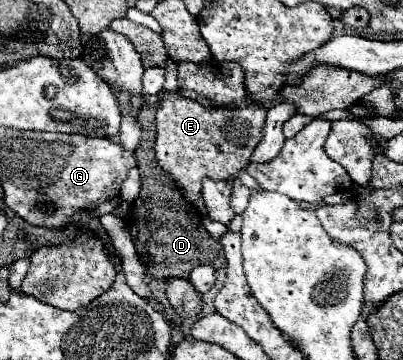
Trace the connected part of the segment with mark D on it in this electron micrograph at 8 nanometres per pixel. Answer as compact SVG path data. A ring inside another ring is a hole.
M151 103L151 105L143 105L139 111L139 123L143 127L143 137L141 137L135 153L137 153L137 169L141 171L143 185L141 185L139 197L131 205L131 211L133 211L131 219L137 219L137 221L127 223L133 243L145 261L147 273L157 281L165 281L171 277L189 277L191 269L195 269L197 265L203 265L203 263L213 265L215 269L225 269L225 259L221 257L223 255L221 245L207 233L195 205L191 205L179 193L173 177L167 175L167 171L163 171L157 165L155 151L153 151L153 145L155 145L153 141L157 135L153 121L155 121L157 109L159 109L159 103ZM145 217L149 217L153 221L139 221Z

